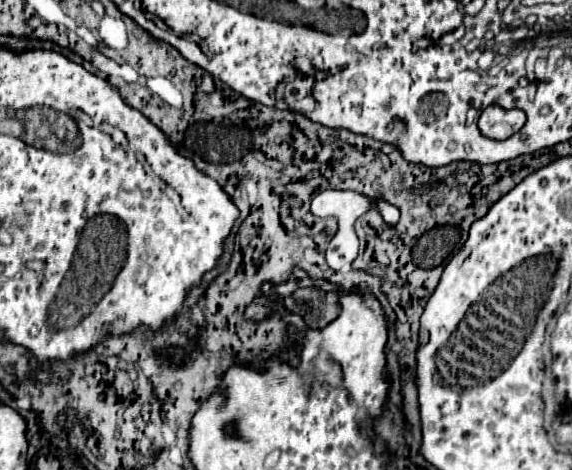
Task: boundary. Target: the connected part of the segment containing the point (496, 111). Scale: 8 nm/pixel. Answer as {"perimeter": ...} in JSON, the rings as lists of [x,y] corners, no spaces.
{"perimeter":[[[488,106],[480,116],[480,130],[492,140],[506,140],[514,136],[526,122],[522,110],[502,110],[500,106]]]}

